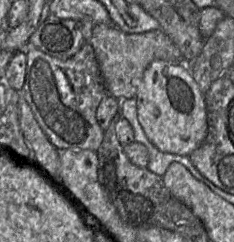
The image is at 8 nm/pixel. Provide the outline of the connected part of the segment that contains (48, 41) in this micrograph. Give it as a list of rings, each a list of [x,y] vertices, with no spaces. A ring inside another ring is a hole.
[[[50,16],[31,35],[28,44],[61,60],[73,57],[86,43],[81,22]]]

